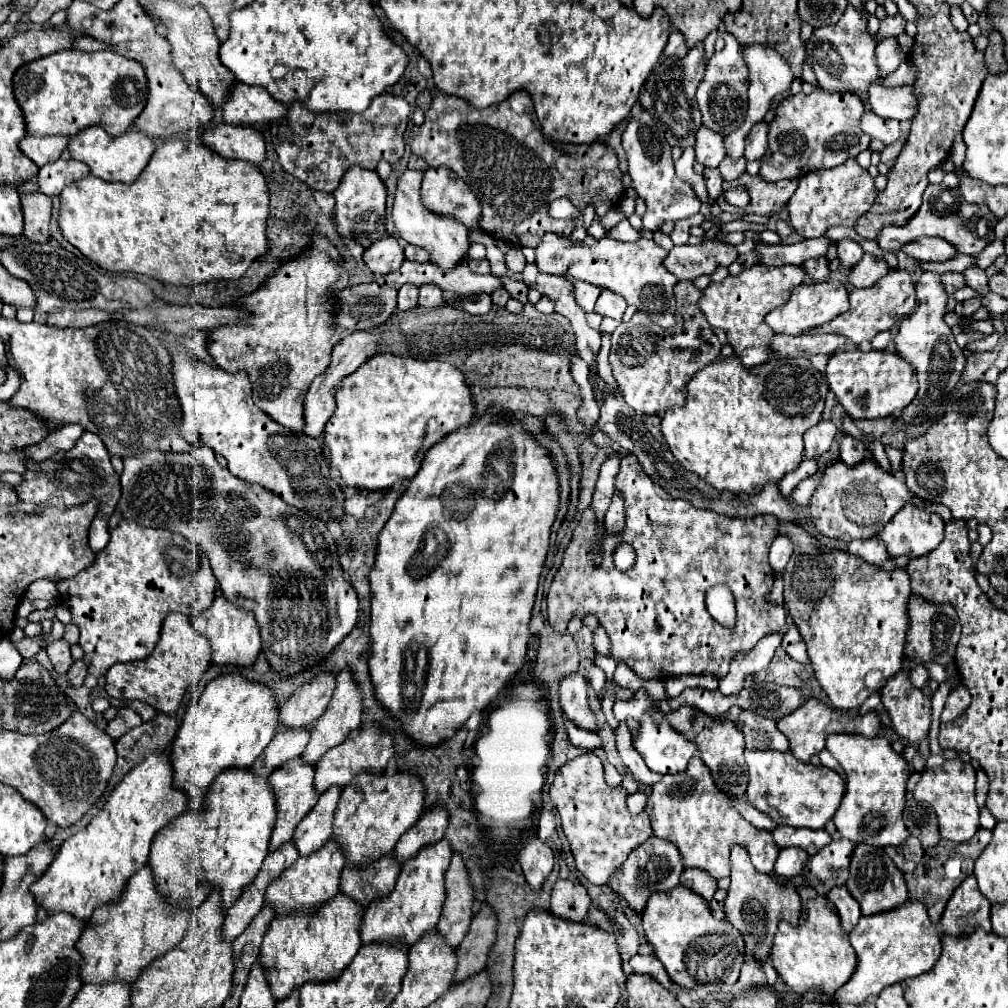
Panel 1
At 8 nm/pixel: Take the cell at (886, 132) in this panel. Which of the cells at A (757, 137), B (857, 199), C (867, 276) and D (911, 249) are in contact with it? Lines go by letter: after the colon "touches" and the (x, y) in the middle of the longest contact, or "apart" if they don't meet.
A: apart
B: apart
C: apart
D: apart

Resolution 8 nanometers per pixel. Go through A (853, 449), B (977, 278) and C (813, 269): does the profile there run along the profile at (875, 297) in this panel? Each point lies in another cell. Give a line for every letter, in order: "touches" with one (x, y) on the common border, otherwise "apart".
A: apart
B: apart
C: apart

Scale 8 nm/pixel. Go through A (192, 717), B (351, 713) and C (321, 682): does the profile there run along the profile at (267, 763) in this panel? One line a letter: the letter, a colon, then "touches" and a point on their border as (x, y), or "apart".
A: touches (264, 748)
B: touches (307, 742)
C: touches (292, 730)

